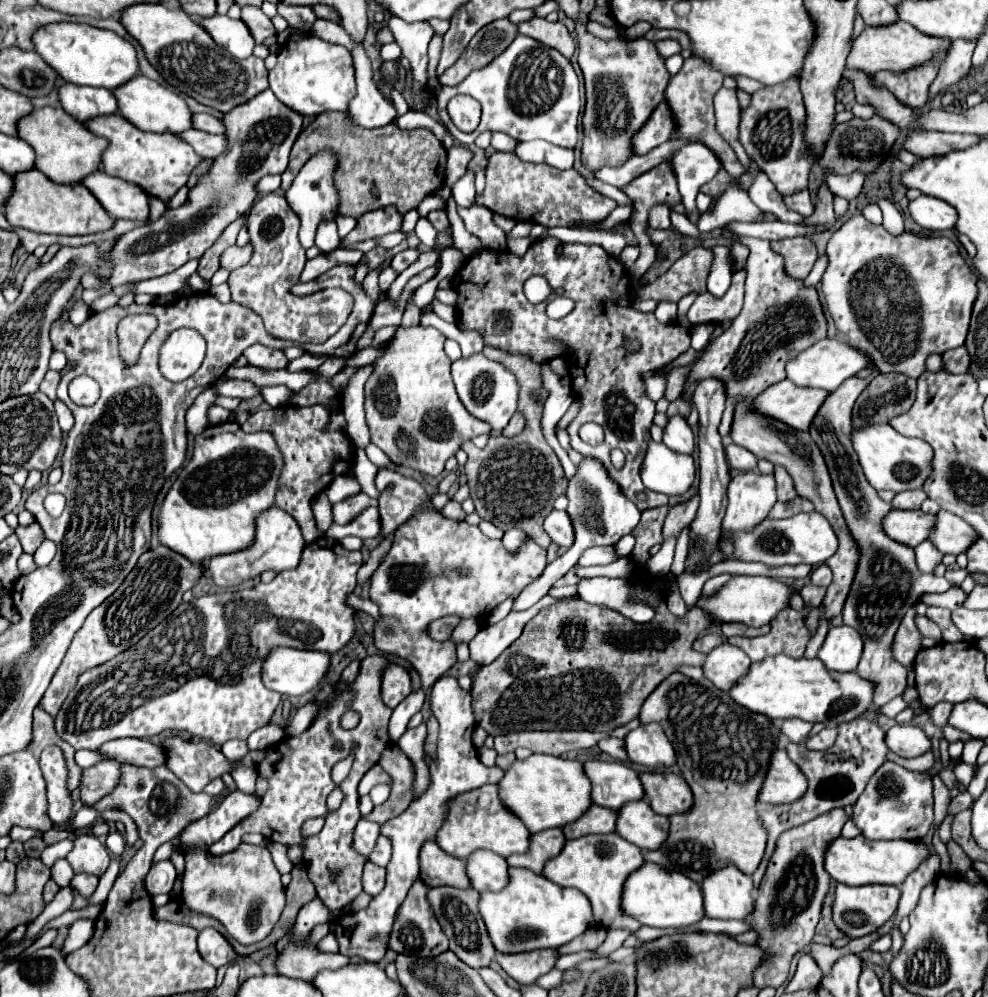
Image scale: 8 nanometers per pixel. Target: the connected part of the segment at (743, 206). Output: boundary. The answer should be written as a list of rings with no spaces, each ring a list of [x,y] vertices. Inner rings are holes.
[[[728,188],[718,202],[714,204],[712,212],[706,212],[700,216],[698,222],[698,230],[702,234],[708,234],[716,228],[722,228],[724,224],[738,220],[738,222],[774,222],[776,216],[774,214],[766,214],[760,212],[752,200],[748,198],[748,194],[744,190],[736,190],[736,188]]]

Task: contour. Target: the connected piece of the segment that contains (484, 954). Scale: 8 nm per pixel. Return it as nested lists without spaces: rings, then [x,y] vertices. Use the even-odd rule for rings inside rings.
[[[440,886],[440,888],[430,888],[428,892],[428,900],[432,904],[432,910],[440,922],[440,926],[444,928],[448,940],[450,940],[450,950],[468,966],[472,968],[486,968],[492,964],[496,948],[488,936],[486,924],[480,916],[478,910],[478,902],[480,902],[480,894],[476,890],[456,890],[452,886]]]

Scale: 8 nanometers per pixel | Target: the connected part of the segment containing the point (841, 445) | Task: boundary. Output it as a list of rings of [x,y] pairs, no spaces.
[[[848,378],[840,386],[840,390],[834,390],[828,396],[828,400],[824,402],[824,406],[820,408],[820,414],[816,414],[810,434],[826,458],[836,498],[840,502],[848,530],[858,546],[858,554],[860,554],[858,568],[856,568],[856,576],[854,576],[850,594],[846,598],[842,616],[846,616],[844,622],[848,626],[856,628],[860,632],[860,636],[864,636],[864,656],[858,664],[858,672],[866,680],[870,678],[876,682],[876,708],[882,708],[892,698],[904,696],[904,692],[908,688],[908,682],[906,682],[908,668],[902,666],[894,658],[894,652],[892,652],[894,636],[898,632],[898,626],[900,626],[906,610],[916,602],[916,598],[920,594],[946,590],[948,582],[944,578],[920,572],[916,566],[914,548],[892,540],[884,532],[882,522],[888,516],[888,512],[892,512],[892,504],[884,502],[878,496],[878,492],[868,484],[868,480],[858,464],[856,450],[852,448],[852,432],[854,432],[852,408],[866,384],[868,384],[868,380]]]

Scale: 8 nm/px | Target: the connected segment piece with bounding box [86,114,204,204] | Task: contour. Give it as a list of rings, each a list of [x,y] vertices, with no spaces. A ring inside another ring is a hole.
[[[120,114],[98,116],[96,120],[90,120],[86,126],[96,136],[102,136],[102,138],[110,140],[110,148],[102,156],[104,172],[110,174],[110,176],[118,176],[122,180],[138,184],[140,188],[144,188],[148,192],[148,196],[160,198],[164,204],[168,204],[168,200],[182,186],[186,186],[194,168],[204,160],[178,134],[172,134],[172,132],[164,132],[164,134],[144,132],[144,130],[136,128],[134,124],[130,124]]]

